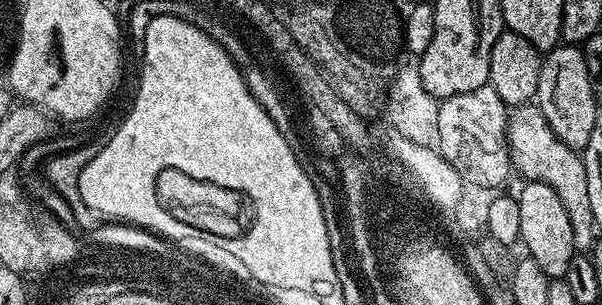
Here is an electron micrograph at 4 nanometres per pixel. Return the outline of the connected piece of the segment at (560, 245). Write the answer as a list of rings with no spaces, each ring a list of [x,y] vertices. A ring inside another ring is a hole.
[[[528,181],[523,186],[524,188],[518,191],[520,212],[522,213],[520,243],[528,250],[525,251],[527,258],[538,263],[548,280],[562,279],[566,269],[570,269],[572,256],[577,254],[566,205],[562,205],[558,193],[554,193],[554,189],[550,185]]]

